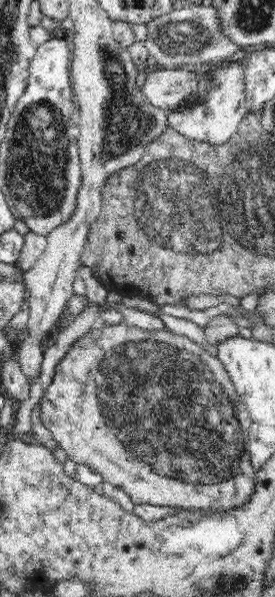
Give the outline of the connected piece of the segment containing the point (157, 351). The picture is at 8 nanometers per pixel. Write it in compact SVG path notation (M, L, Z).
M99 323L87 335L78 339L59 362L56 367L56 376L53 383L47 388L40 407L40 419L44 427L51 431L52 437L65 451L68 459L74 463L90 466L105 478L105 482L109 482L129 494L135 506L149 504L159 507L211 510L211 512L221 515L237 508L244 508L245 505L249 505L251 497L255 495L257 471L252 465L250 456L250 435L248 434L250 415L220 360L212 356L204 346L189 340L186 336L169 335L165 332L147 332L125 326L122 323L114 326Z

